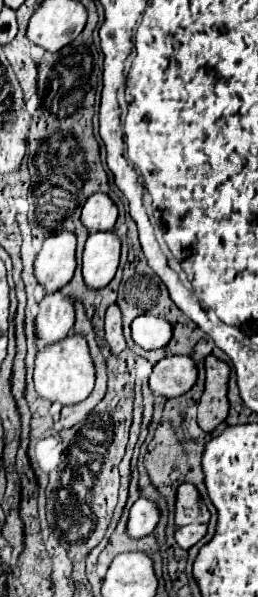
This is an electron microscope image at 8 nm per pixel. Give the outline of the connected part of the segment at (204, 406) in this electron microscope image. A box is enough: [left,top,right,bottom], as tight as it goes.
[198,355,230,433]

